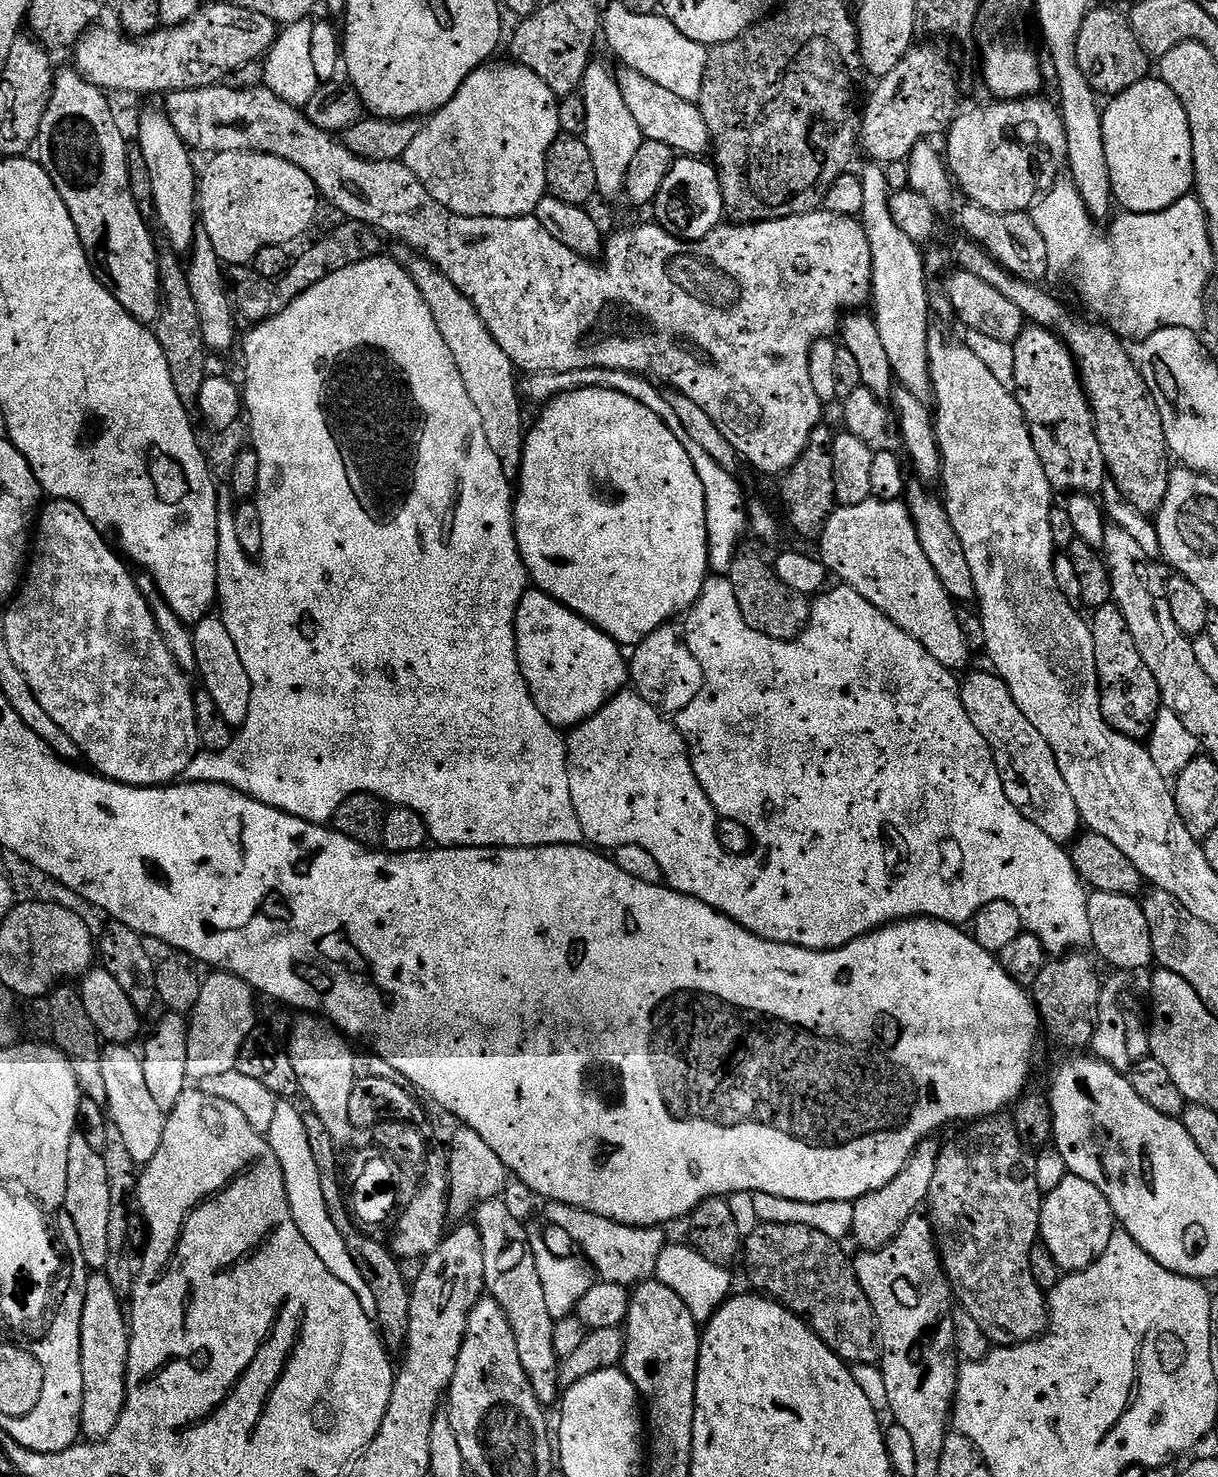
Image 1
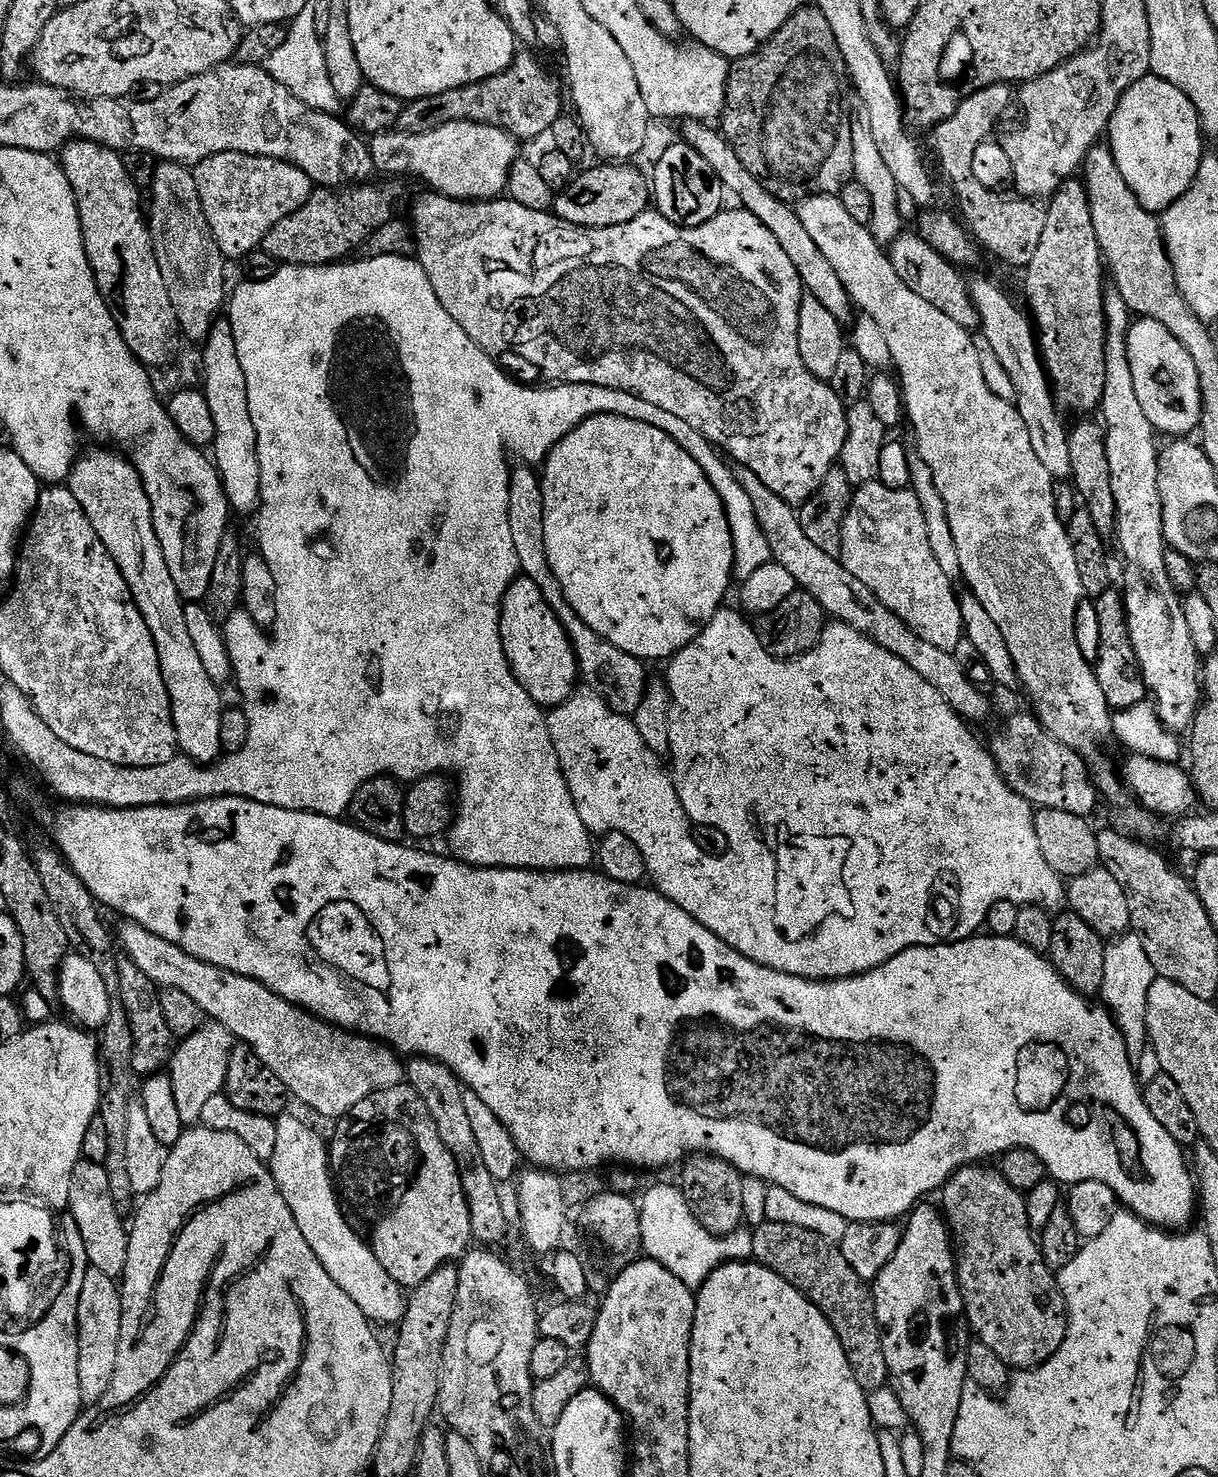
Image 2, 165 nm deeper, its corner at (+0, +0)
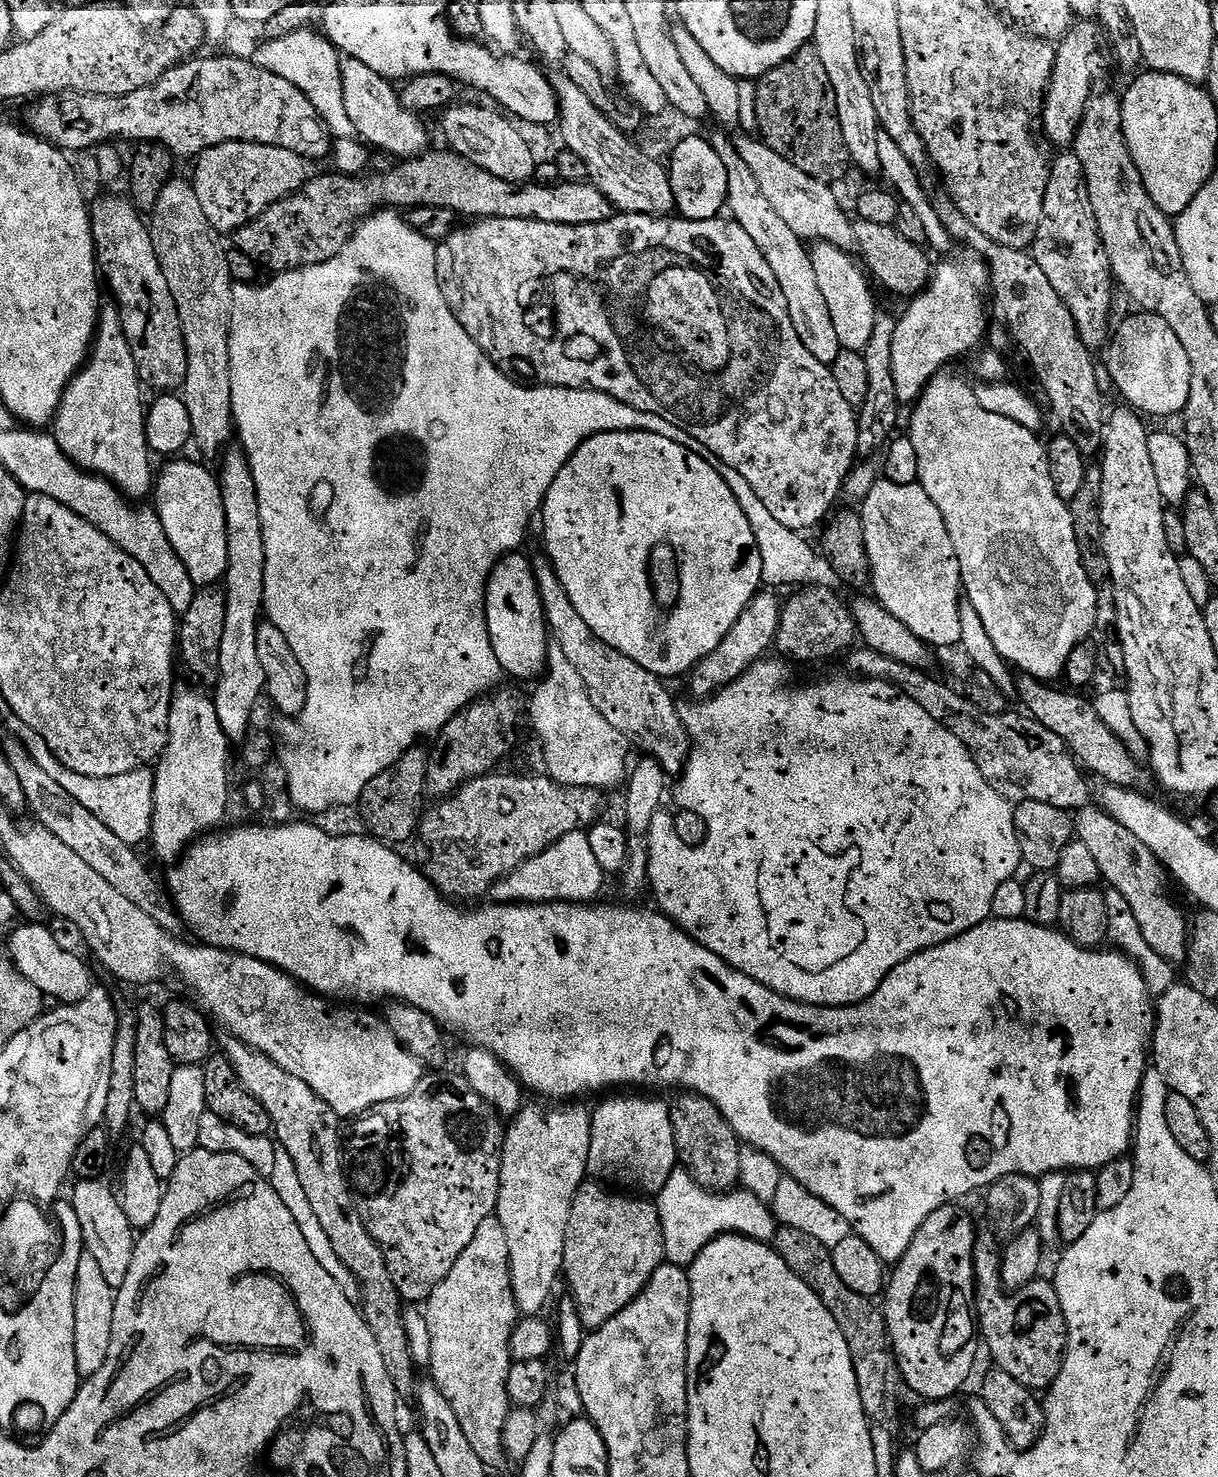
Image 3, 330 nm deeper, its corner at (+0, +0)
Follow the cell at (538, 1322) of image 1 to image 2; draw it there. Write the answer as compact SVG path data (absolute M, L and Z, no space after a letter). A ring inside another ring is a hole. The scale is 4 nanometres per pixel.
M414 1056L407 1061L406 1080L426 1102L426 1110L430 1118L434 1118L434 1126L438 1126L438 1136L458 1166L462 1188L468 1196L473 1237L481 1245L500 1246L496 1244L502 1243L508 1236L508 1216L500 1201L501 1185L490 1174L490 1170L486 1170L486 1162L482 1162L478 1141L474 1138L474 1129L466 1111L464 1085L445 1064L432 1060L429 1056Z

